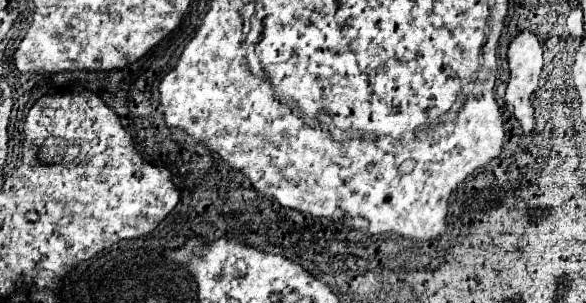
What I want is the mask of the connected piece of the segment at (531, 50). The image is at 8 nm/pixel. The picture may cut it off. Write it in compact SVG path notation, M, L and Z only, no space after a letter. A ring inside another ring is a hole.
M522 31L518 37L512 39L512 43L508 47L508 65L510 65L510 81L508 81L508 87L504 93L504 101L510 107L510 111L516 115L516 119L520 121L524 133L530 135L536 125L534 107L532 107L530 99L532 99L534 91L538 91L540 77L542 77L542 51L540 51L540 43L532 31Z

